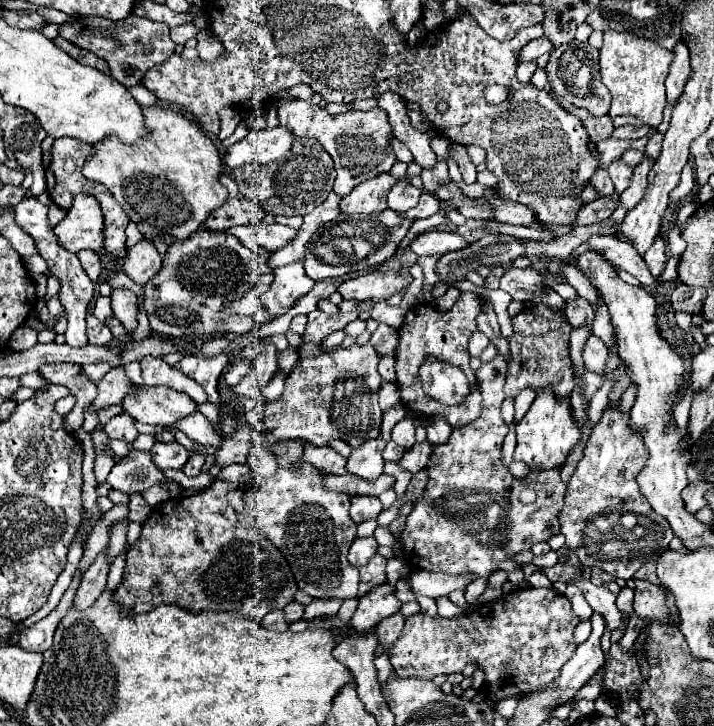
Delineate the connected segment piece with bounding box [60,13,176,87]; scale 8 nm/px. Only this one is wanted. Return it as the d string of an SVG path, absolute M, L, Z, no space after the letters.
M134 13L116 23L96 15L72 17L70 23L60 25L60 37L108 61L112 77L126 87L138 85L150 67L164 63L176 51L176 43L170 39L170 29L164 23L154 23Z

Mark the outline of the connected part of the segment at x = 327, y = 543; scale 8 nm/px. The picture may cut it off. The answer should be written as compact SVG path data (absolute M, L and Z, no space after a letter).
M300 459L296 465L298 469L278 467L272 477L256 475L258 485L254 489L246 489L244 493L246 519L256 531L264 533L268 541L272 541L272 545L276 545L282 551L294 573L298 589L306 591L312 597L340 597L340 599L356 597L360 575L358 569L350 565L346 559L350 543L356 537L356 523L348 515L350 497L346 493L324 491L318 469L314 465L308 465L308 461Z

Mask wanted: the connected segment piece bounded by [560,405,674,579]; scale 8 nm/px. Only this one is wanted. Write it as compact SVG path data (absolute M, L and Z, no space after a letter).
M620 405L606 407L568 483L566 503L560 513L560 533L582 565L600 567L620 579L632 579L642 565L658 561L660 553L668 549L674 533L668 521L640 493L636 481L646 461L648 449L640 433L630 427L630 413Z

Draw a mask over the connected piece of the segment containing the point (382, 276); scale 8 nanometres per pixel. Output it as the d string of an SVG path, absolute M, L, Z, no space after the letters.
M410 271L398 273L370 273L364 277L348 279L338 287L338 293L344 299L360 299L360 301L386 301L390 295L406 289L412 283Z

